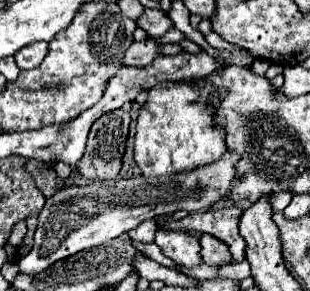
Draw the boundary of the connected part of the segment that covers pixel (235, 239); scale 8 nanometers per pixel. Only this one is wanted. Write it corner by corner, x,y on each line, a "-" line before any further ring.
236,206
222,208
222,210
210,210
210,212
196,212
182,220
166,220
162,228
190,232
198,236
212,234
230,246
230,252
236,262
242,262
244,260
244,238
238,232
240,214
242,212

